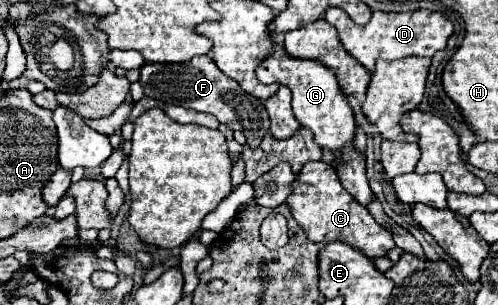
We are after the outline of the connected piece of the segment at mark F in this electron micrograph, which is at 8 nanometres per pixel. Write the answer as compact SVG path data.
M195 57L187 63L145 63L139 69L139 83L151 99L167 99L171 105L183 105L193 111L205 111L215 115L221 123L231 129L241 129L247 135L251 147L259 145L263 135L269 131L269 117L263 103L245 93L237 81L229 79L217 69L211 57Z

